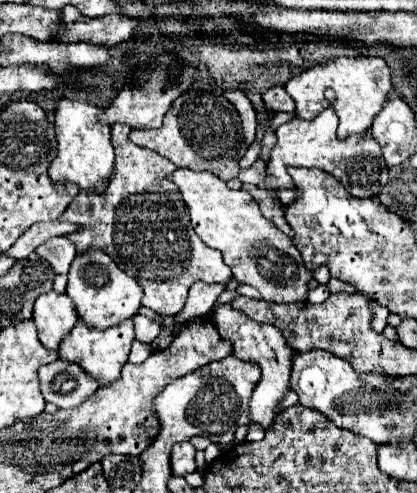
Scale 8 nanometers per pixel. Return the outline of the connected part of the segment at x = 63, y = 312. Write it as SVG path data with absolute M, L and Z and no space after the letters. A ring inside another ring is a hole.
M48 292L38 296L34 304L34 322L40 342L48 350L58 350L60 342L76 326L78 314L74 312L74 304L70 304L70 298L66 294Z

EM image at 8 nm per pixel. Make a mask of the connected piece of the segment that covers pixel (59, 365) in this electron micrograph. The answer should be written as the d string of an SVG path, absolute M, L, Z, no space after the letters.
M64 360L44 364L38 370L38 380L44 400L56 404L58 408L80 406L98 390L98 384L94 384L82 368L66 364Z

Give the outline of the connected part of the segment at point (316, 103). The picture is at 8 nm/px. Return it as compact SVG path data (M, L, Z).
M372 58L372 64L322 64L314 66L296 78L288 80L286 92L296 102L296 116L304 120L316 118L326 108L334 108L340 118L338 138L344 140L352 134L360 136L370 130L374 116L378 116L392 90L390 70L382 58Z

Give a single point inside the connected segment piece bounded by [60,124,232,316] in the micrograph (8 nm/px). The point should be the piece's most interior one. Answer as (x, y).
(141, 222)

